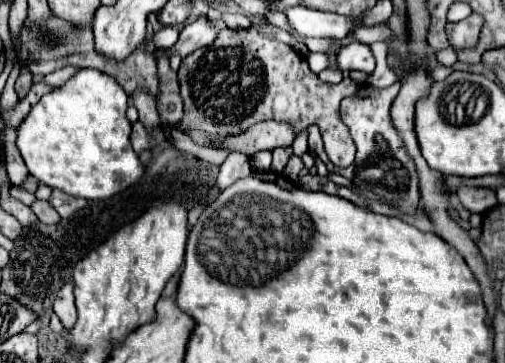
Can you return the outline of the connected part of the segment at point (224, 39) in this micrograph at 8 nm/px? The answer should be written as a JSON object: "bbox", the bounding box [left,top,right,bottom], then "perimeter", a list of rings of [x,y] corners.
{"bbox":[178,26,358,166],"perimeter":[[[256,26],[240,28],[240,30],[230,30],[230,28],[222,30],[210,46],[198,48],[182,60],[178,78],[180,78],[180,94],[184,100],[184,120],[180,122],[180,128],[200,146],[216,148],[216,140],[238,136],[240,132],[248,130],[260,120],[278,120],[278,122],[294,124],[296,132],[311,124],[318,125],[328,158],[336,166],[350,166],[354,162],[354,154],[356,154],[354,142],[350,140],[348,128],[342,120],[336,120],[335,110],[338,111],[342,98],[354,96],[358,92],[358,84],[354,84],[350,77],[343,78],[336,85],[320,82],[316,74],[308,68],[306,58],[302,58],[288,44],[276,38],[264,38],[264,34],[258,32]]]}

